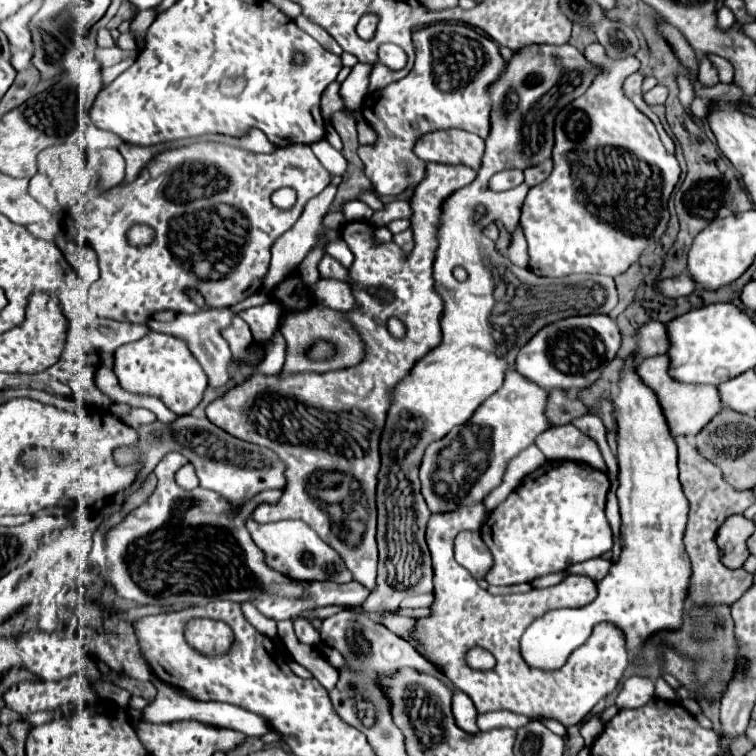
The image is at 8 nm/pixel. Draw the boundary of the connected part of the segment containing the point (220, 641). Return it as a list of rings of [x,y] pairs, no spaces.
[[[195,618],[185,626],[185,640],[205,656],[221,656],[233,646],[233,630],[219,620]]]

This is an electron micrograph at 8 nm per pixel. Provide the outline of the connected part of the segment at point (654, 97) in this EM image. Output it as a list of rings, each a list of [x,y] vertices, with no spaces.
[[[657,84],[657,86],[651,88],[649,92],[645,92],[643,98],[645,98],[645,102],[647,102],[649,106],[653,106],[653,104],[665,104],[665,100],[667,100],[667,88]]]

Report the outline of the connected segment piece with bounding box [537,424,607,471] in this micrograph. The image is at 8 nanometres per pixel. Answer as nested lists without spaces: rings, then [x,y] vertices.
[[[573,424],[551,426],[537,438],[537,446],[549,460],[587,462],[596,470],[607,470],[597,442]]]

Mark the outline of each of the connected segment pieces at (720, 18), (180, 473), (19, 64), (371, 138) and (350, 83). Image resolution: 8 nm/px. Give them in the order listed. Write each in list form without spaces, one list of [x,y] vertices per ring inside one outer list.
[[[723,6],[723,8],[717,12],[717,24],[719,24],[719,28],[721,28],[721,30],[723,30],[723,28],[727,28],[727,30],[729,30],[735,22],[737,22],[737,20],[735,20],[735,16],[733,16],[733,12],[731,12],[729,8],[725,8],[725,6]]]
[[[185,464],[185,466],[181,466],[181,468],[177,470],[175,482],[177,482],[177,486],[181,486],[183,490],[193,490],[193,488],[199,486],[197,474],[195,474],[195,470],[193,470],[191,464]]]
[[[17,50],[17,52],[13,52],[11,64],[13,64],[13,68],[15,68],[17,72],[25,70],[25,68],[31,64],[31,50]]]
[[[365,120],[357,123],[358,141],[361,146],[373,144],[377,139],[374,129]]]
[[[355,64],[349,78],[341,84],[341,96],[345,100],[347,110],[361,108],[367,92],[369,92],[369,80],[371,80],[371,64]]]

